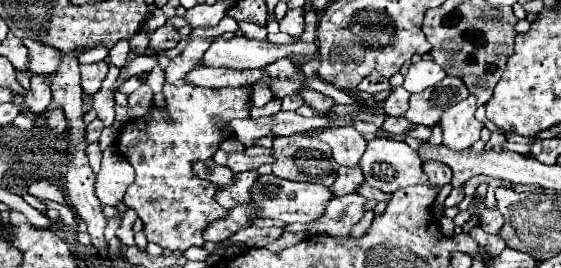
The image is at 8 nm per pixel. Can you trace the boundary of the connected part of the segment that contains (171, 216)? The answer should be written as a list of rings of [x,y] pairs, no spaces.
[[[191,39],[181,55],[171,59],[165,69],[165,87],[163,95],[167,101],[165,111],[153,107],[145,117],[131,119],[121,129],[117,139],[117,149],[135,169],[135,181],[125,193],[125,205],[137,211],[137,217],[143,221],[143,233],[149,243],[157,243],[171,251],[185,251],[191,245],[201,247],[205,241],[201,237],[207,223],[225,217],[229,211],[215,201],[217,187],[209,181],[199,179],[191,171],[191,163],[211,159],[219,141],[227,137],[221,133],[221,123],[213,121],[211,115],[223,119],[249,117],[249,97],[251,87],[239,89],[201,89],[185,81],[185,75],[199,65],[199,59],[207,51],[209,39]]]

